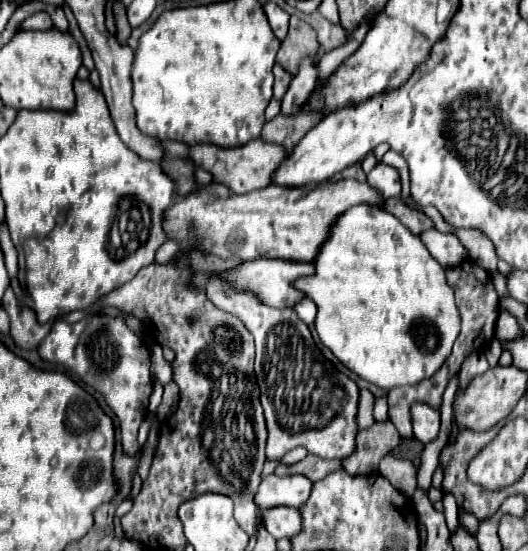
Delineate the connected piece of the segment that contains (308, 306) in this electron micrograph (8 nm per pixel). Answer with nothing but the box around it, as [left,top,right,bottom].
[293,299,317,327]

